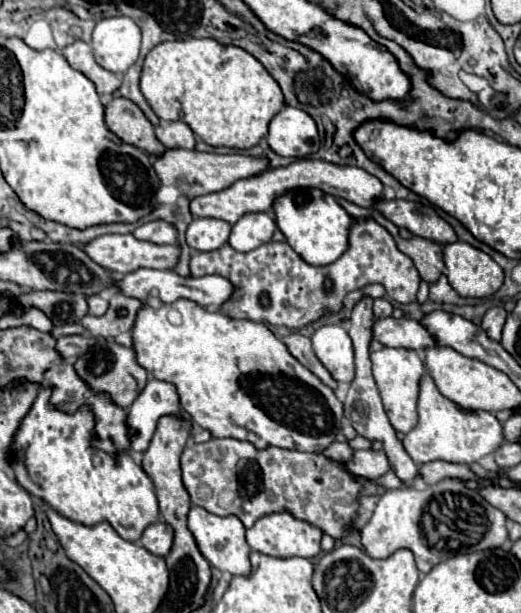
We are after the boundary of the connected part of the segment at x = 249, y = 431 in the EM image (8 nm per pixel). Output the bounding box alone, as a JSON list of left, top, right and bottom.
[133,300,343,454]

